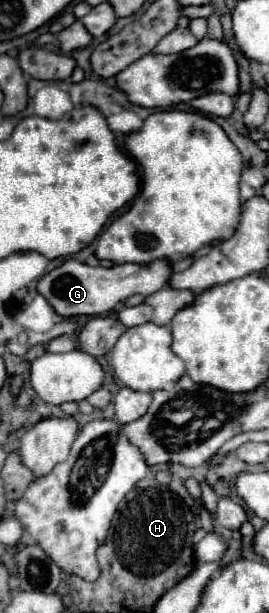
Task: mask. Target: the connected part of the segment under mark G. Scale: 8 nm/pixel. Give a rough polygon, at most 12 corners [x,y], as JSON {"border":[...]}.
{"border":[[75,259],[37,283],[61,317],[101,315],[153,295],[167,261],[91,267]]}

